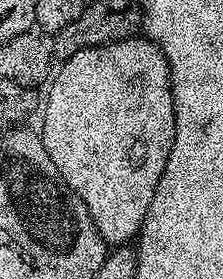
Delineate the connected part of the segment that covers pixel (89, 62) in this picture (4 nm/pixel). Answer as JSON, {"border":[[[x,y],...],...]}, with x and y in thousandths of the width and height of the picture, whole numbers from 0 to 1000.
{"border":[[[610,129],[565,136],[538,151],[493,151],[466,165],[422,165],[381,172],[363,186],[332,194],[323,208],[296,211],[283,237],[242,254],[224,283],[211,323],[211,369],[188,369],[184,409],[193,394],[193,466],[184,491],[202,530],[220,545],[220,573],[256,602],[269,638],[309,677],[336,685],[336,695],[381,731],[435,832],[457,846],[466,867],[484,875],[570,875],[619,842],[623,821],[641,810],[650,760],[668,760],[668,731],[686,717],[686,688],[713,656],[722,616],[740,616],[749,584],[749,548],[776,530],[785,498],[785,376],[767,341],[767,262],[749,251],[749,219],[740,201],[713,183],[713,168],[655,129]]]}

